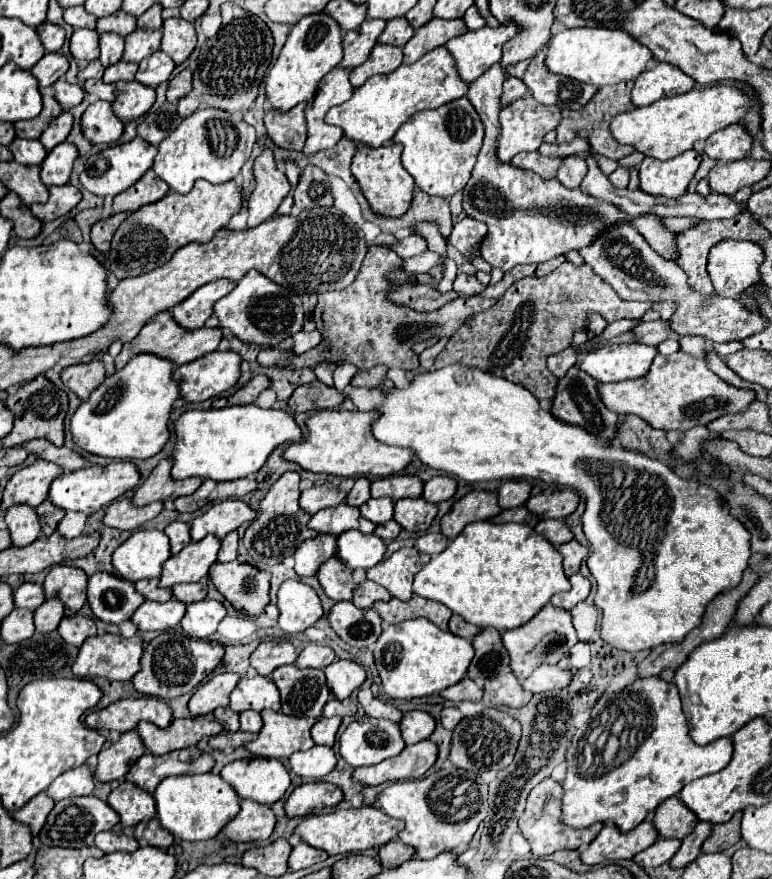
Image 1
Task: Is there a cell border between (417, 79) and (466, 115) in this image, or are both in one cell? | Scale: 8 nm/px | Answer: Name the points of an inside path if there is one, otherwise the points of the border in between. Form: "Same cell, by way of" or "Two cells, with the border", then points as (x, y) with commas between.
Two cells, with the border (392, 142), (395, 133), (415, 113), (427, 109), (437, 109), (437, 107), (441, 107), (445, 103), (450, 103), (455, 99), (467, 96)

